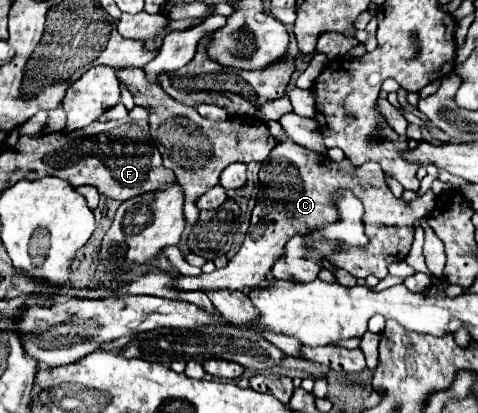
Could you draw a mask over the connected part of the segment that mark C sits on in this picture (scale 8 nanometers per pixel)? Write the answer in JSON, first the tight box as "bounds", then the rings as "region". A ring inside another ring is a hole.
{"bounds":[178,145,414,289],"region":[[[276,145],[270,153],[272,173],[260,173],[260,191],[256,199],[256,207],[252,211],[250,229],[240,251],[228,261],[226,267],[216,269],[214,273],[202,273],[198,277],[180,277],[178,289],[244,289],[262,283],[272,269],[274,259],[282,253],[286,241],[296,233],[310,233],[324,225],[326,221],[334,221],[334,203],[330,201],[330,193],[334,189],[350,189],[356,197],[362,197],[364,203],[364,225],[366,233],[370,233],[370,245],[366,249],[348,249],[340,253],[332,253],[330,261],[342,269],[346,269],[354,277],[366,279],[368,275],[376,275],[384,279],[388,275],[390,259],[394,257],[402,261],[410,251],[410,233],[414,233],[414,217],[410,207],[396,199],[384,183],[384,171],[378,163],[364,163],[362,167],[352,165],[348,159],[336,163],[320,153],[314,153],[302,145]]]}

